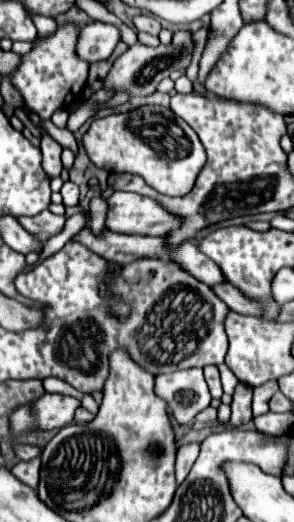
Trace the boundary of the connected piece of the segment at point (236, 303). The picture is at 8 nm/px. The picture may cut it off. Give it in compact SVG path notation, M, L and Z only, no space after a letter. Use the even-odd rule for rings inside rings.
M217 284L213 286L213 292L229 306L229 310L233 312L239 312L239 314L253 314L257 316L257 308L253 308L253 304L249 304L249 300L245 300L237 288L233 288L231 284Z

